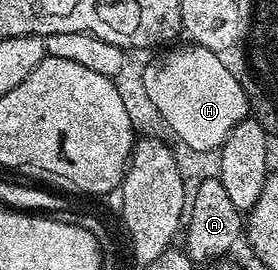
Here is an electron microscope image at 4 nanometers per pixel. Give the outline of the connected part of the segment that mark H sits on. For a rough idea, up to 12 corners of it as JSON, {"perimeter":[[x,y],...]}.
{"perimeter":[[199,43],[143,71],[166,130],[191,151],[222,147],[248,118],[232,68]]}

